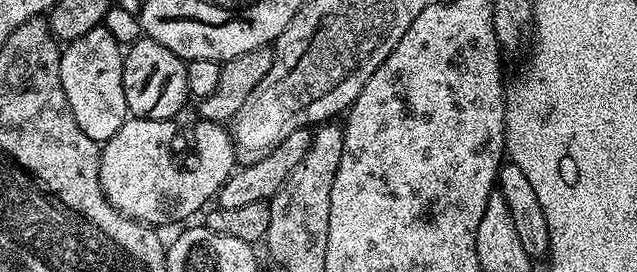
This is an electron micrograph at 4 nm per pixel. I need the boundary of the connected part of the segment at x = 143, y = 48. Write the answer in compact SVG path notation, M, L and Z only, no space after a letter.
M141 38L124 52L122 86L126 90L126 106L129 117L137 120L170 120L179 117L184 103L190 100L186 80L187 63L166 46Z

